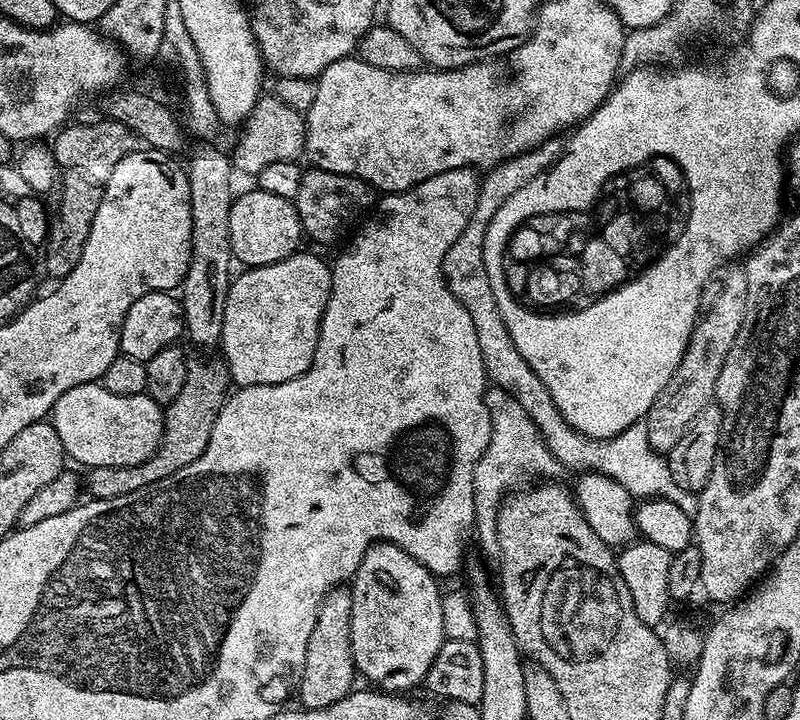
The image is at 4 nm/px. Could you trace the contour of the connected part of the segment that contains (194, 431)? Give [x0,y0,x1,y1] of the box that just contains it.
[86,359,230,499]

